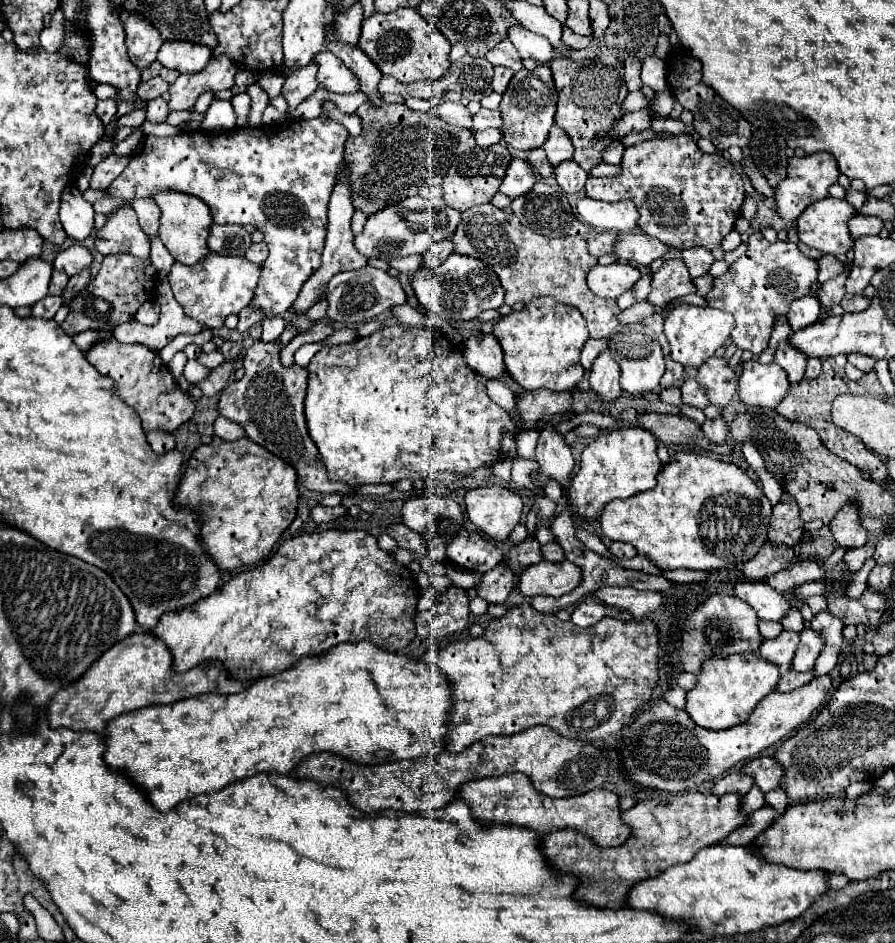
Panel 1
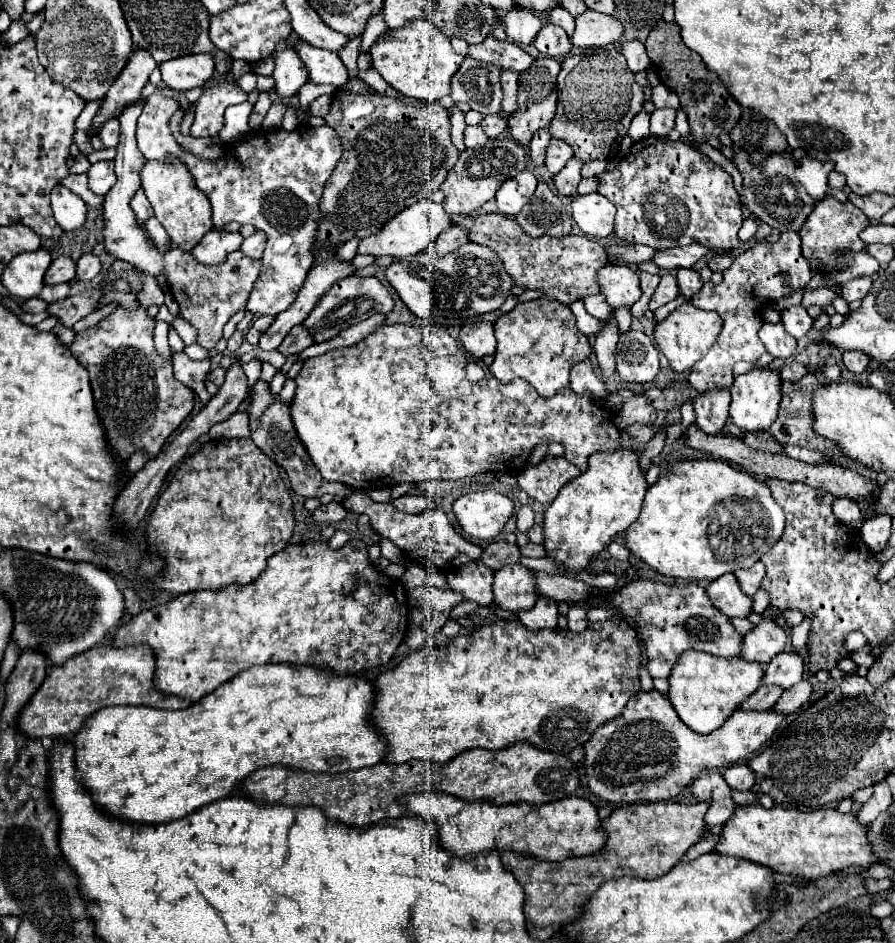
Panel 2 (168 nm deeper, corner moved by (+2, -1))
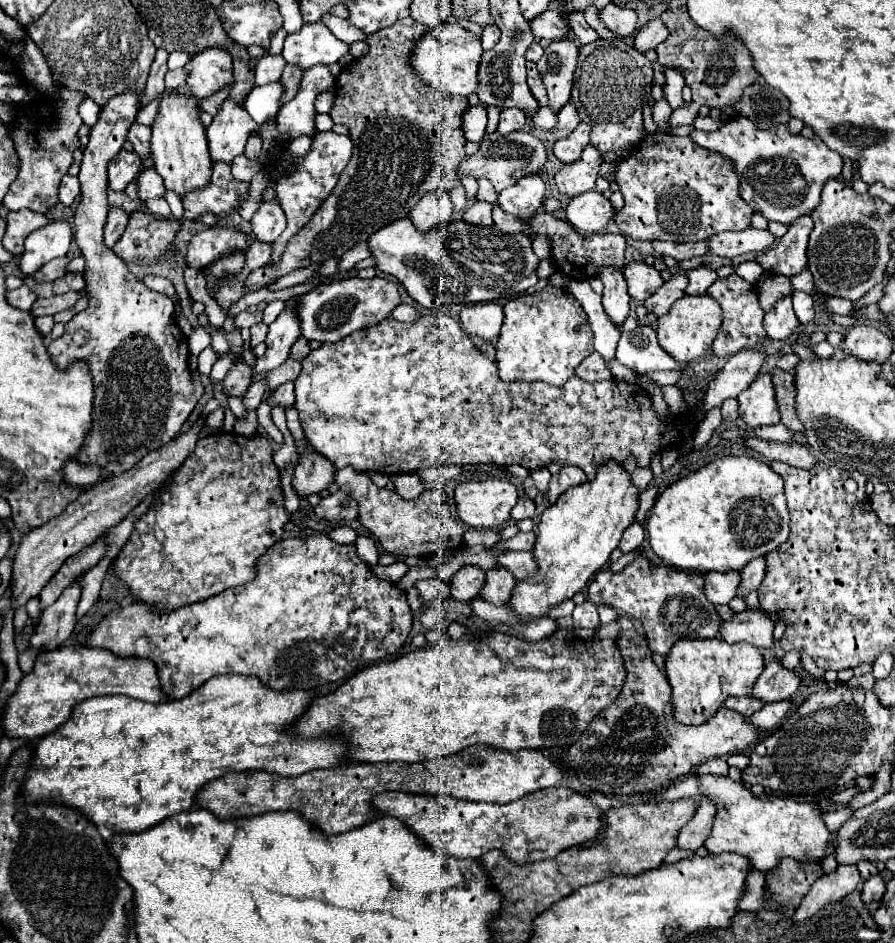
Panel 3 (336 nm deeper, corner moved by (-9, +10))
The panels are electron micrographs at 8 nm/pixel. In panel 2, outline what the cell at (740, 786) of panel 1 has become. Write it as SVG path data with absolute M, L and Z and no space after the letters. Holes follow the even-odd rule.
M706 773L700 779L696 779L692 783L692 793L698 801L708 801L710 809L704 817L704 821L708 821L708 827L714 825L722 825L724 821L728 821L728 817L732 817L736 803L732 799L732 791L728 787L728 783L724 781L722 773Z

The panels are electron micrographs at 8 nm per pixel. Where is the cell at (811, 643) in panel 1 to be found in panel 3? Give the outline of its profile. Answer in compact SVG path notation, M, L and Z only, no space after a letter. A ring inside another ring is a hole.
M769 662L761 676L755 680L755 688L751 692L753 698L759 698L765 704L789 700L793 692L799 688L801 680L795 672L783 668L779 662Z

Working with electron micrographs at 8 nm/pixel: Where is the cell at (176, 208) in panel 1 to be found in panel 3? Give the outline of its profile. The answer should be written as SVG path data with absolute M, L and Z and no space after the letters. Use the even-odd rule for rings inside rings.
M163 90L159 96L159 112L151 126L151 152L155 162L153 168L165 180L165 188L175 190L179 196L185 196L187 192L201 188L211 180L213 162L207 150L205 126L201 124L199 112L201 108L197 104L197 98L193 98L191 90Z

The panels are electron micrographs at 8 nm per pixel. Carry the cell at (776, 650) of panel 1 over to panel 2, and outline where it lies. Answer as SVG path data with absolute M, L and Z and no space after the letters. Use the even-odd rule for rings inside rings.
M770 619L762 621L754 625L754 629L748 635L744 635L742 657L746 661L768 663L772 661L772 657L776 657L776 653L782 653L786 649L788 641L788 633L782 627L778 627Z

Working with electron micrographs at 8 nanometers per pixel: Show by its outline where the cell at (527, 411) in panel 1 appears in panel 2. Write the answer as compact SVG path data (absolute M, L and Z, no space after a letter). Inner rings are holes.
M380 325L374 333L370 333L368 337L364 337L360 343L350 345L350 347L340 347L340 349L332 349L324 355L312 357L304 361L302 371L296 377L296 395L292 399L292 421L294 427L298 431L298 437L302 439L304 447L308 449L314 465L318 467L318 471L322 473L324 481L338 481L344 483L352 489L362 489L362 491L370 491L370 489L384 489L384 487L394 487L398 483L410 481L410 483L422 483L422 481L430 481L430 479L464 479L476 473L512 473L516 475L518 471L524 469L526 459L530 457L532 449L542 443L542 441L560 441L564 445L564 457L574 463L580 471L586 471L588 465L588 457L592 453L598 451L612 451L618 449L618 429L614 427L612 421L612 413L602 405L596 403L590 397L580 397L576 393L572 393L570 387L560 389L560 393L552 395L552 397L540 397L536 393L536 389L532 389L532 385L528 385L528 381L524 379L514 379L510 383L500 383L494 377L484 377L478 383L470 383L466 379L466 367L468 359L464 357L464 351L458 347L458 343L448 335L446 329L440 329L438 325Z

